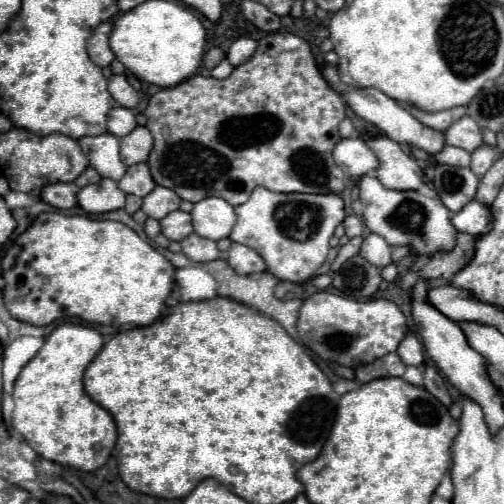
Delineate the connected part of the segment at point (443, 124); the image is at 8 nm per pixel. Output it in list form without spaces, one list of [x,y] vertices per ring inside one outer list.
[[[400,103],[400,105],[406,107],[408,111],[412,111],[418,121],[422,121],[424,125],[438,129],[438,131],[446,131],[454,121],[458,121],[460,117],[466,115],[466,107],[454,107],[454,109],[446,109],[446,111],[438,111],[438,113],[424,113],[424,111],[414,109],[412,105],[404,105],[404,103]]]

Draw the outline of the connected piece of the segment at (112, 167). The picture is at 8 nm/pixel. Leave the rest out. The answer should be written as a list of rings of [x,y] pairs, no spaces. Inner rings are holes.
[[[104,133],[96,137],[82,137],[78,145],[90,159],[90,167],[94,167],[102,177],[120,181],[126,173],[126,165],[120,159],[120,139],[116,135]]]

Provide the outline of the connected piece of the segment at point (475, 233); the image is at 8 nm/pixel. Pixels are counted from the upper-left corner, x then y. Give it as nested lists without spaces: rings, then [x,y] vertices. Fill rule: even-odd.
[[[472,199],[462,211],[458,211],[452,217],[452,225],[460,233],[468,233],[472,237],[482,237],[490,229],[490,209]]]

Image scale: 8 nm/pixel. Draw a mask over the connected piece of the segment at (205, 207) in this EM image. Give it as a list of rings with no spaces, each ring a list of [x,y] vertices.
[[[206,197],[198,201],[192,209],[194,233],[210,241],[220,241],[230,235],[236,223],[234,207],[220,197]]]

